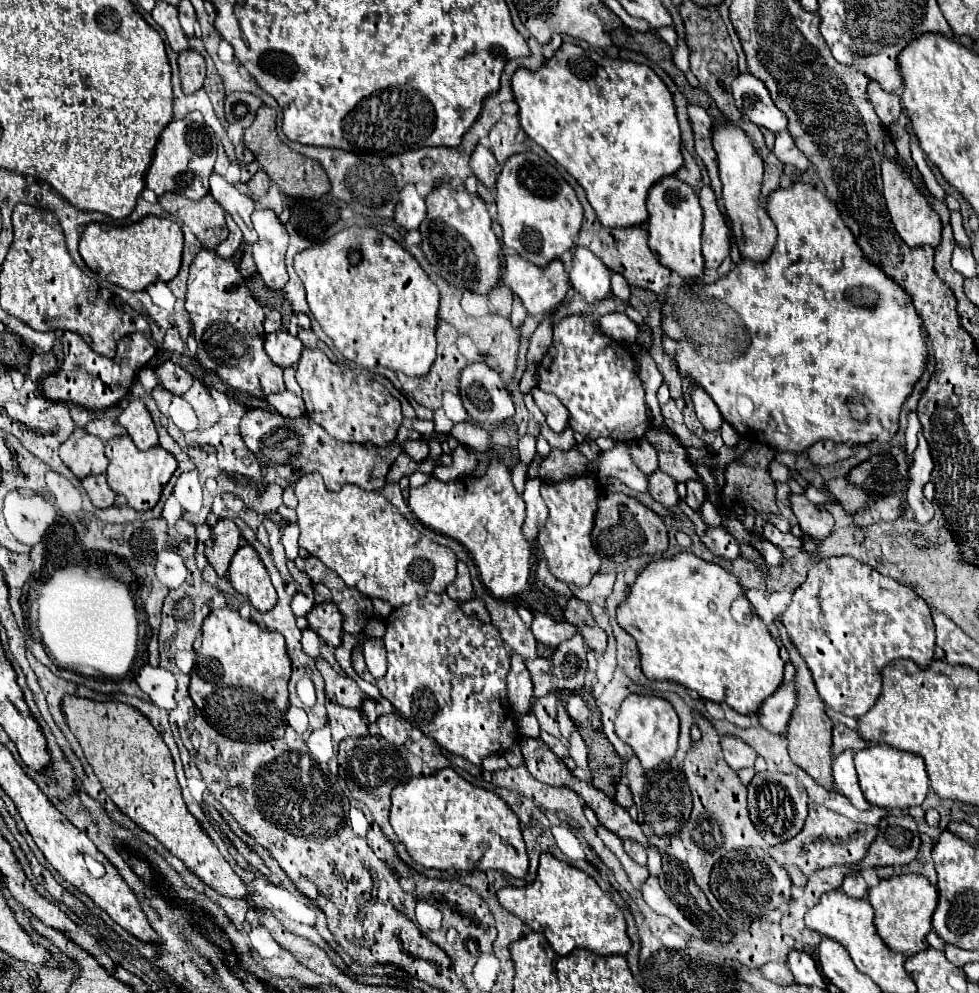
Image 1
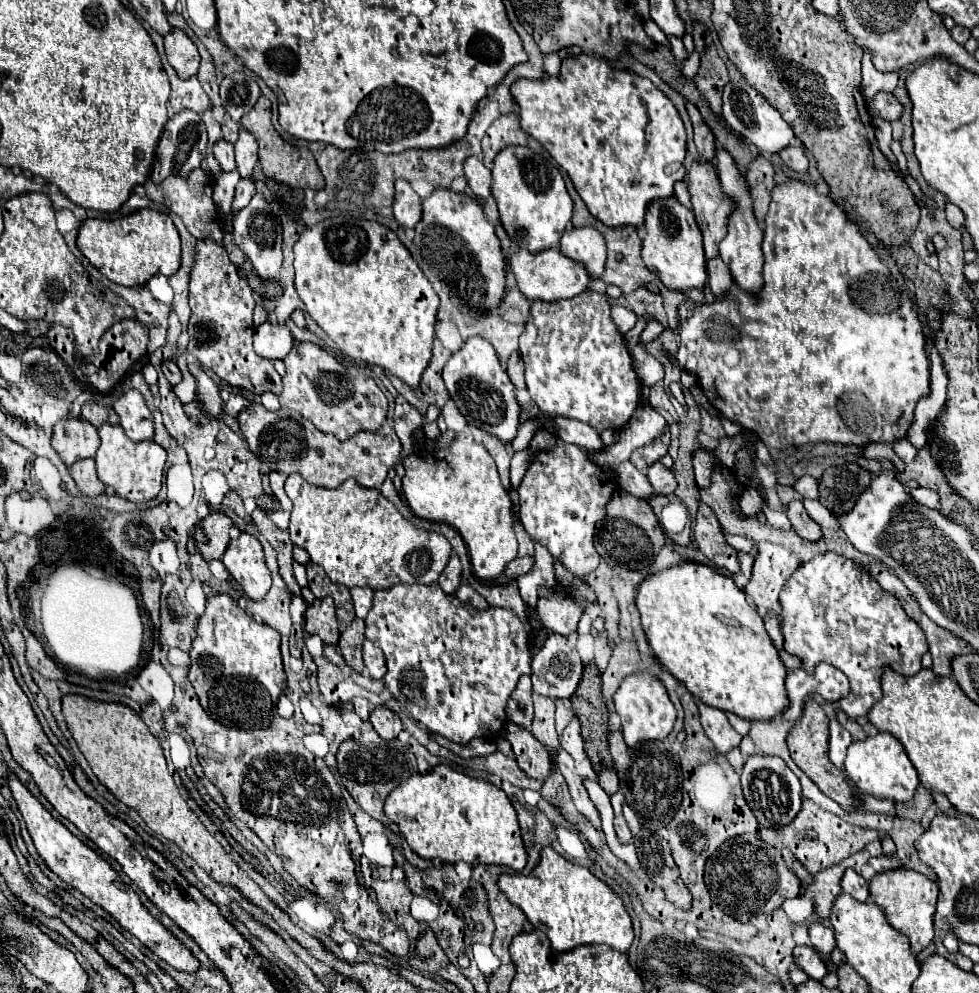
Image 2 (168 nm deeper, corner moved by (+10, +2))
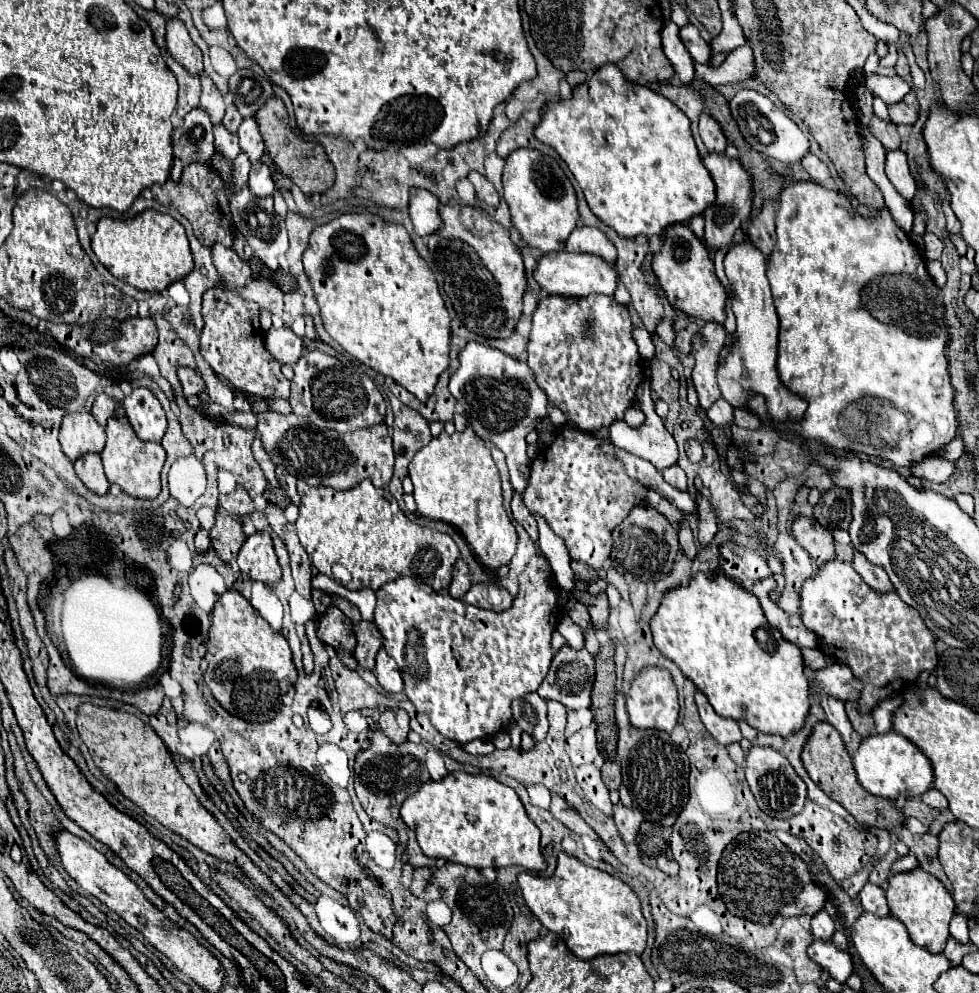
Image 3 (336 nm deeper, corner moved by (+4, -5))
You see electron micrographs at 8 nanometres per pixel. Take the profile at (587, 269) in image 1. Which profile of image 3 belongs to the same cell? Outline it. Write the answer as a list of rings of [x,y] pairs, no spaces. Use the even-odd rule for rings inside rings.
[[[578,227],[566,241],[566,249],[572,253],[590,253],[602,257],[606,263],[614,265],[616,247],[608,241],[608,237],[596,227]]]

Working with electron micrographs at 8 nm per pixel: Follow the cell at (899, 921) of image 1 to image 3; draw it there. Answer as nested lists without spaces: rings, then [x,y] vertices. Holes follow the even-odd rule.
[[[914,869],[908,873],[896,873],[888,877],[888,889],[886,889],[886,899],[890,907],[890,915],[900,919],[906,929],[910,939],[924,947],[930,953],[942,953],[944,943],[948,939],[948,923],[954,917],[954,899],[946,891],[946,887],[930,873],[924,869]]]

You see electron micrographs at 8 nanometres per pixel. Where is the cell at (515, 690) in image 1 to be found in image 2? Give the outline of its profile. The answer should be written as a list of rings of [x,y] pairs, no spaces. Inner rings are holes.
[[[522,676],[522,678],[518,680],[518,686],[516,686],[516,690],[512,692],[512,696],[510,696],[510,700],[508,700],[506,714],[508,714],[508,720],[510,720],[510,722],[514,722],[514,724],[518,724],[518,726],[524,726],[524,728],[530,728],[532,718],[534,718],[530,676]]]

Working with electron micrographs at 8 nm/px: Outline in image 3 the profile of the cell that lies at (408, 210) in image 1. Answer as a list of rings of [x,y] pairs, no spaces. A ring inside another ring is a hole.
[[[412,189],[408,211],[410,211],[412,225],[414,225],[414,233],[420,237],[432,235],[442,225],[442,219],[438,215],[438,199],[432,197],[430,191]]]

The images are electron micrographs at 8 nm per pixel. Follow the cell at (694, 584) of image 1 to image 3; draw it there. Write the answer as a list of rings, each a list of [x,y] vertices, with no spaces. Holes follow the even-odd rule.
[[[698,573],[690,579],[690,585],[666,591],[656,615],[650,621],[650,627],[658,651],[680,667],[684,677],[688,677],[706,695],[718,715],[734,721],[746,721],[750,727],[762,733],[774,733],[782,737],[798,731],[804,725],[810,709],[810,691],[800,647],[786,641],[778,629],[768,623],[756,595],[738,587],[726,575]]]

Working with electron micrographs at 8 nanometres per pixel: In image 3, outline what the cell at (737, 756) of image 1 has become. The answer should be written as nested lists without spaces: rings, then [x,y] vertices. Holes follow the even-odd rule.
[[[696,691],[696,705],[700,711],[700,719],[704,723],[704,727],[710,731],[712,737],[716,737],[722,745],[730,745],[730,743],[740,743],[742,741],[742,733],[738,729],[738,723],[734,719],[728,717],[720,717],[712,705],[708,703],[708,699]]]

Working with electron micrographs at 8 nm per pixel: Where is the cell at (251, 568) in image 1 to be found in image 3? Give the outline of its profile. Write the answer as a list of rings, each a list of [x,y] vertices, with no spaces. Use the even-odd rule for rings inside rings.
[[[258,531],[244,541],[236,557],[242,575],[252,581],[260,581],[268,587],[276,585],[282,577],[276,553],[272,547],[272,537],[268,531]]]

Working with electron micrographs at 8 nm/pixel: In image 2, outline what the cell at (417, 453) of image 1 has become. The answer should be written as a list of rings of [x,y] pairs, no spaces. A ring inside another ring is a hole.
[[[252,404],[240,412],[238,422],[250,450],[258,456],[260,462],[264,462],[270,470],[286,474],[296,472],[312,486],[338,488],[344,480],[354,478],[366,488],[380,488],[388,470],[400,458],[400,442],[390,422],[384,422],[376,432],[356,434],[346,442],[336,440],[332,434],[320,432],[300,412],[290,412],[286,408],[270,412],[262,404]]]

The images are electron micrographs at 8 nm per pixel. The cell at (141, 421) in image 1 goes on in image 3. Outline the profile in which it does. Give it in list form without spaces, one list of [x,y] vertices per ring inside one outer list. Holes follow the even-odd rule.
[[[134,389],[128,397],[124,397],[122,407],[132,429],[142,441],[160,443],[166,433],[166,413],[160,401],[148,389]]]

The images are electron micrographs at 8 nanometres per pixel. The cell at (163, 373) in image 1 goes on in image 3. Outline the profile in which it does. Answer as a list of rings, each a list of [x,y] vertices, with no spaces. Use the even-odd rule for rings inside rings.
[[[180,367],[178,369],[178,379],[182,383],[182,389],[184,389],[184,395],[186,397],[192,397],[192,395],[198,395],[202,389],[204,389],[204,383],[202,383],[202,377],[190,369],[190,367]]]

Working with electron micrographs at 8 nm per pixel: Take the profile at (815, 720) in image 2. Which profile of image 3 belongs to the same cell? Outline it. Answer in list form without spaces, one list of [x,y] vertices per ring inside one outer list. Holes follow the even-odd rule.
[[[820,721],[814,725],[808,743],[802,749],[802,765],[808,771],[810,779],[834,801],[838,801],[846,811],[850,811],[854,815],[854,819],[864,825],[864,827],[878,827],[878,829],[886,829],[886,831],[894,831],[904,823],[904,815],[902,811],[898,811],[894,807],[894,801],[890,799],[882,799],[882,797],[874,797],[868,795],[868,791],[864,791],[856,779],[856,771],[852,767],[852,757],[846,751],[844,741],[840,739],[840,733],[828,723],[828,721]]]

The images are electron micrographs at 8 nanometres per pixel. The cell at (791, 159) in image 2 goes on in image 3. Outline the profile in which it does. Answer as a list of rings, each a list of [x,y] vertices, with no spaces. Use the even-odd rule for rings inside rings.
[[[806,155],[802,161],[802,167],[810,173],[810,177],[816,181],[816,183],[824,183],[830,175],[828,175],[828,169],[826,169],[826,165],[816,157],[816,155]]]

